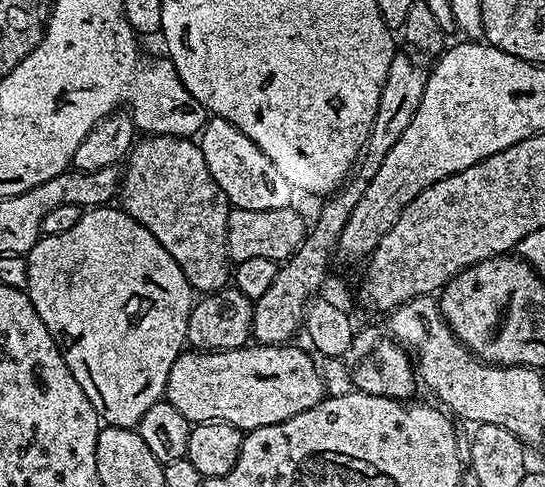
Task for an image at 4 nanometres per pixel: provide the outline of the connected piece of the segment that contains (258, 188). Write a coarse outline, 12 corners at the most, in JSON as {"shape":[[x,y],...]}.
{"shape":[[228,119],[200,144],[233,208],[291,208],[296,190]]}

